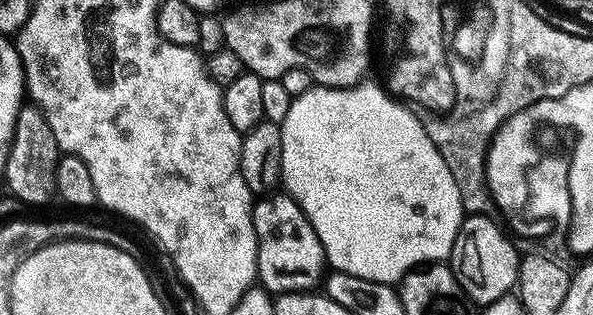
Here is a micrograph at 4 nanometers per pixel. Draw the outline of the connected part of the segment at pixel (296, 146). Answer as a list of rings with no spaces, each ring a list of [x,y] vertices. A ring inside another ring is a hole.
[[[364,81],[357,87],[321,87],[315,85],[303,95],[292,98],[289,117],[285,117],[285,121],[281,124],[283,128],[283,178],[281,183],[286,194],[295,199],[299,208],[305,213],[305,217],[309,217],[309,225],[313,225],[313,229],[323,246],[326,262],[334,270],[349,273],[353,277],[365,277],[365,281],[395,285],[402,280],[408,271],[414,271],[420,265],[450,260],[451,250],[457,241],[457,233],[463,224],[465,212],[457,182],[449,171],[445,157],[438,151],[432,133],[430,134],[423,128],[422,121],[414,115],[416,112],[406,102],[396,99],[380,84],[379,88],[377,84],[371,82]]]

